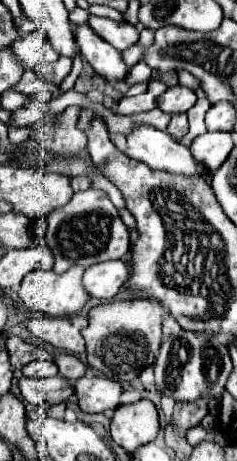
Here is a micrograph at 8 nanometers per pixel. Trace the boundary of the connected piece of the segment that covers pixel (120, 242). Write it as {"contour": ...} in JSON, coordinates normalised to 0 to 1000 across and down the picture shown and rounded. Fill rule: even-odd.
{"contour":[[[380,408],[363,416],[321,416],[287,443],[211,460],[194,529],[228,547],[228,590],[270,590],[312,573],[371,581],[405,568],[515,560],[549,542],[549,499],[515,482],[456,421],[414,408]]]}

